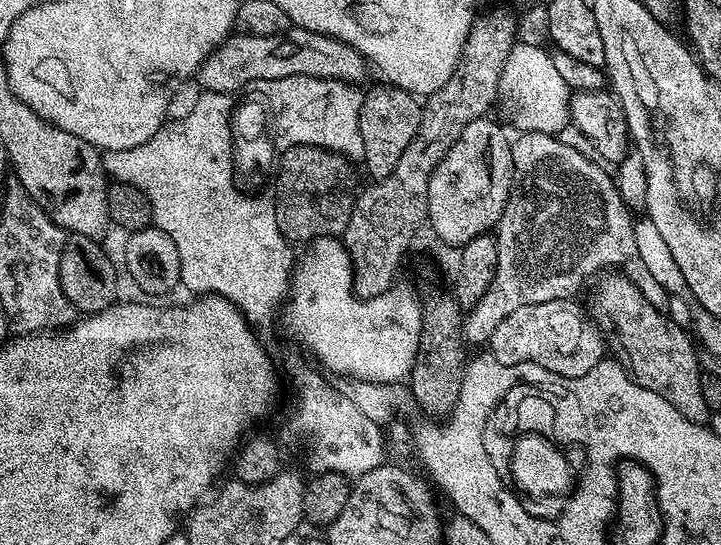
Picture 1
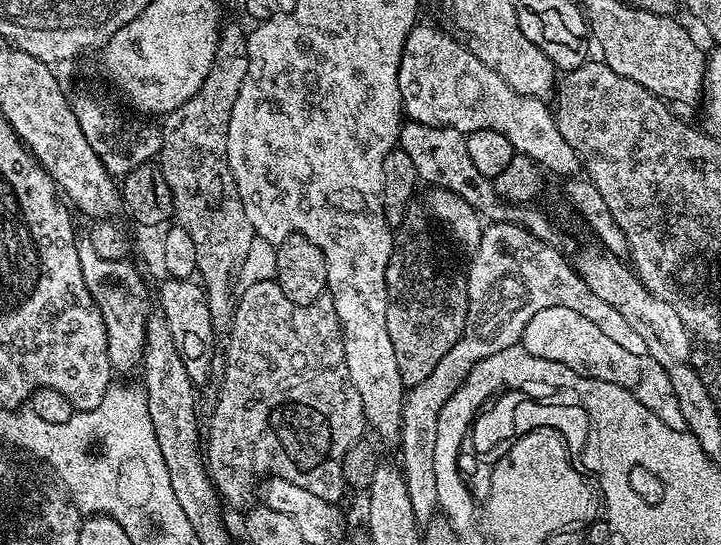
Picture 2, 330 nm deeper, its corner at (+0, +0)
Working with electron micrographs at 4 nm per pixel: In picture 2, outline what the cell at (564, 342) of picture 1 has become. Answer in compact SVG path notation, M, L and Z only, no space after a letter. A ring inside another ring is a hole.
M566 306L538 310L538 314L526 322L522 346L534 354L534 358L546 358L574 370L579 376L622 386L622 390L634 394L634 398L638 398L638 402L642 402L650 414L662 418L670 430L685 431L684 419L678 410L678 398L666 370L658 366L658 362L654 362L654 358L648 354L629 354L623 346L618 346L618 342L602 334L594 322L582 318L578 310L570 310Z

